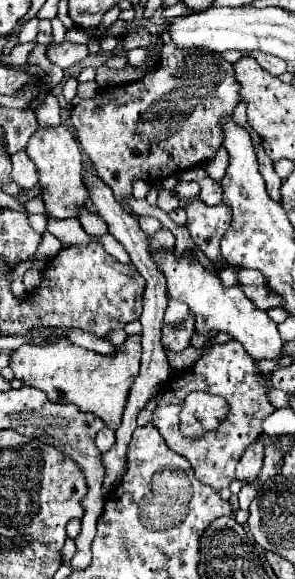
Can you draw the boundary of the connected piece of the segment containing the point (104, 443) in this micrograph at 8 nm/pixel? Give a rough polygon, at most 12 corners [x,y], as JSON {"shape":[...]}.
{"shape":[[102,428],[96,446],[106,452],[114,444],[114,430]]}

